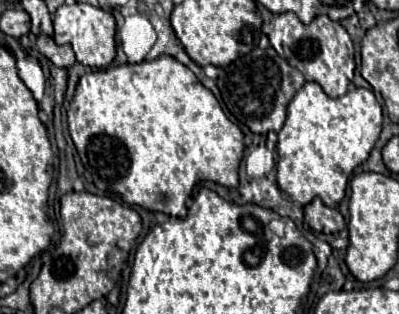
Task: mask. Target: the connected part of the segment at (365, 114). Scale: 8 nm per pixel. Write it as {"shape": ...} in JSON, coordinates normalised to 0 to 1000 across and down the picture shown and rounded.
{"shape":[[[764,264],[759,283],[729,315],[719,341],[719,379],[699,417],[694,449],[694,589],[729,634],[754,653],[769,653],[784,627],[805,627],[820,659],[845,659],[865,627],[865,602],[885,538],[920,513],[925,481],[945,455],[960,398],[957,341],[945,328],[935,290],[925,283],[875,283],[860,309],[830,315],[815,303],[799,264]]]}

